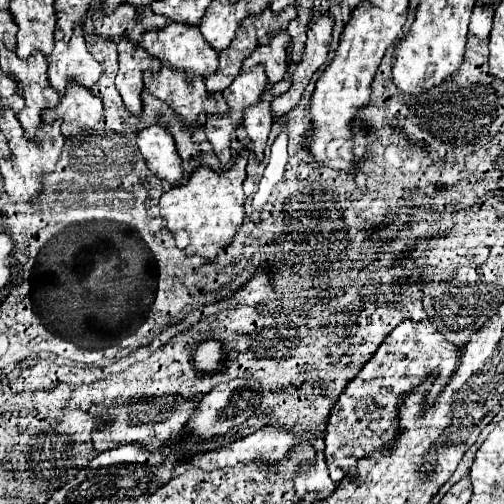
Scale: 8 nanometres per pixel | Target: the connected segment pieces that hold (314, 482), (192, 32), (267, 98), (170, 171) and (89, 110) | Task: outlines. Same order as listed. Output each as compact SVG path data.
M319 451L317 453L317 457L315 457L315 465L313 465L313 469L311 469L311 473L309 475L301 475L301 477L295 477L295 489L297 489L297 493L299 491L311 491L311 493L315 493L315 491L335 491L335 483L331 481L331 477L329 477L329 469L327 469L327 465L325 465L325 459L323 459L323 451Z
M169 23L161 31L147 31L145 39L141 41L141 47L161 63L169 65L173 71L185 73L187 83L193 83L195 77L207 77L217 71L217 53L201 39L201 33L197 27L185 27L181 23Z
M281 81L281 83L267 83L265 87L265 95L261 97L261 103L255 103L253 107L249 107L249 111L245 111L243 115L243 127L249 135L249 139L253 141L253 153L255 153L255 159L261 161L263 159L263 149L267 145L267 137L269 137L269 131L271 131L271 123L273 123L273 117L271 117L271 101L285 93L289 89L289 81Z
M167 121L139 131L137 145L151 173L171 185L179 185L183 181L183 161L177 153L173 137L167 131Z
M69 87L69 91L61 97L55 113L63 119L61 133L71 137L83 129L95 127L101 121L103 103L85 87Z

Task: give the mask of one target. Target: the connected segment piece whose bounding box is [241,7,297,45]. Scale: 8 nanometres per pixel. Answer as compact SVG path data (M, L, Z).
M285 7L285 11L281 11L281 15L273 15L271 9L265 9L261 15L253 15L253 19L245 19L241 21L241 25L253 25L257 31L257 43L259 45L267 45L273 35L281 33L285 29L285 25L289 25L297 15L295 7Z

